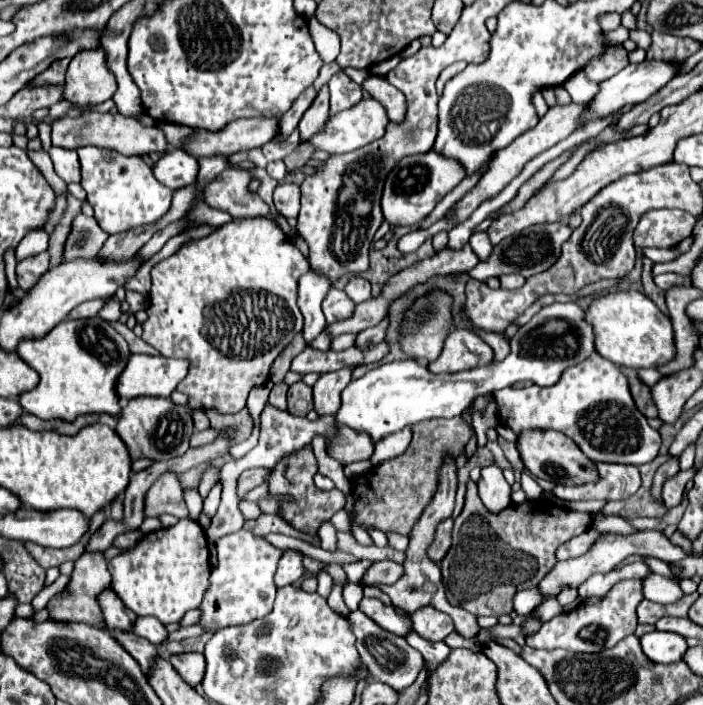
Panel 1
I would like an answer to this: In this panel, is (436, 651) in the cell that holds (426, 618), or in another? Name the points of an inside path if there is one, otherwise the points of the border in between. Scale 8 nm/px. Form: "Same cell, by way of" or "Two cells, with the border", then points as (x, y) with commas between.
Two cells, with the border (413, 629), (414, 632), (416, 632), (418, 636), (424, 638), (424, 640), (429, 640), (430, 642), (444, 641)

